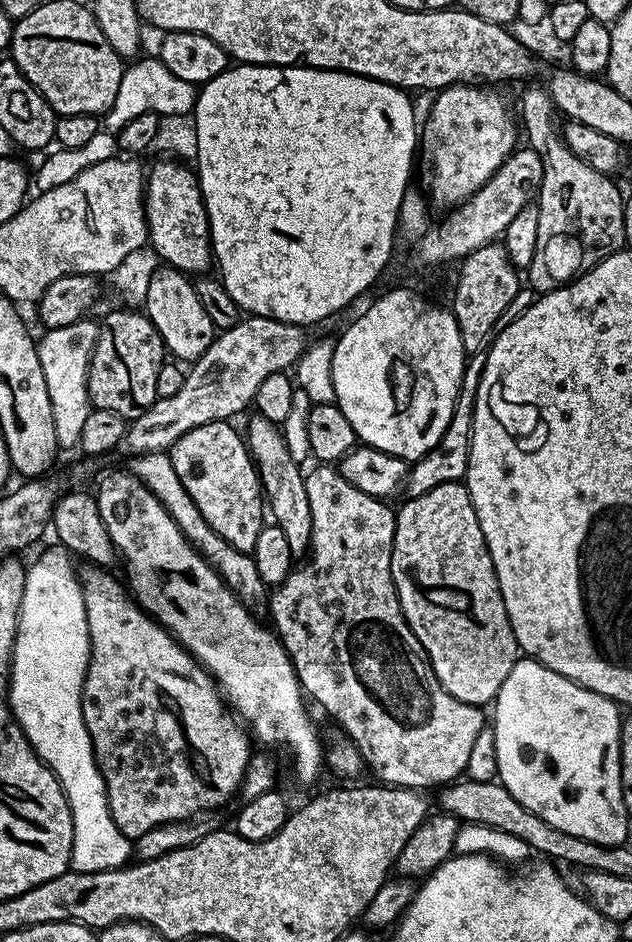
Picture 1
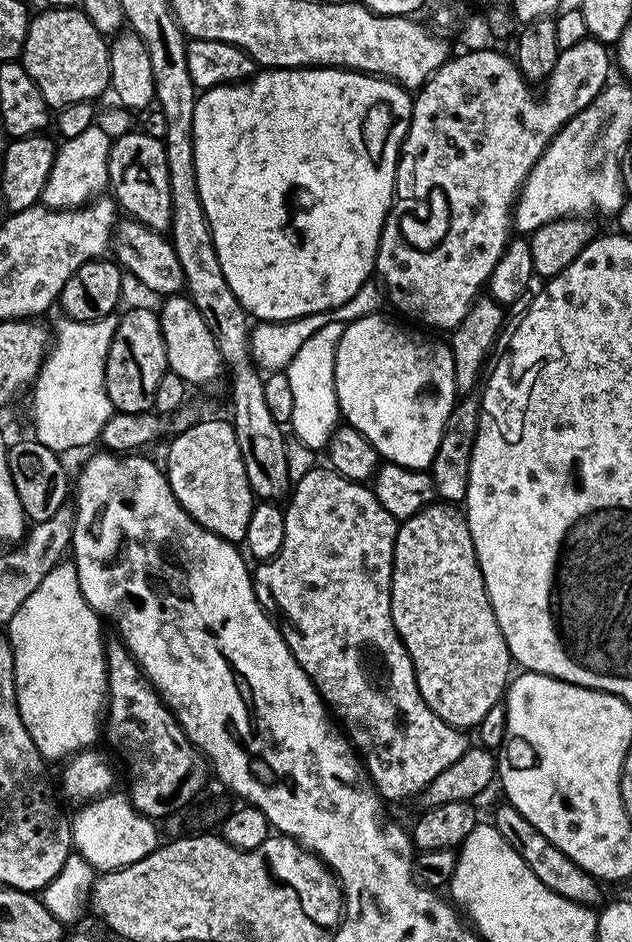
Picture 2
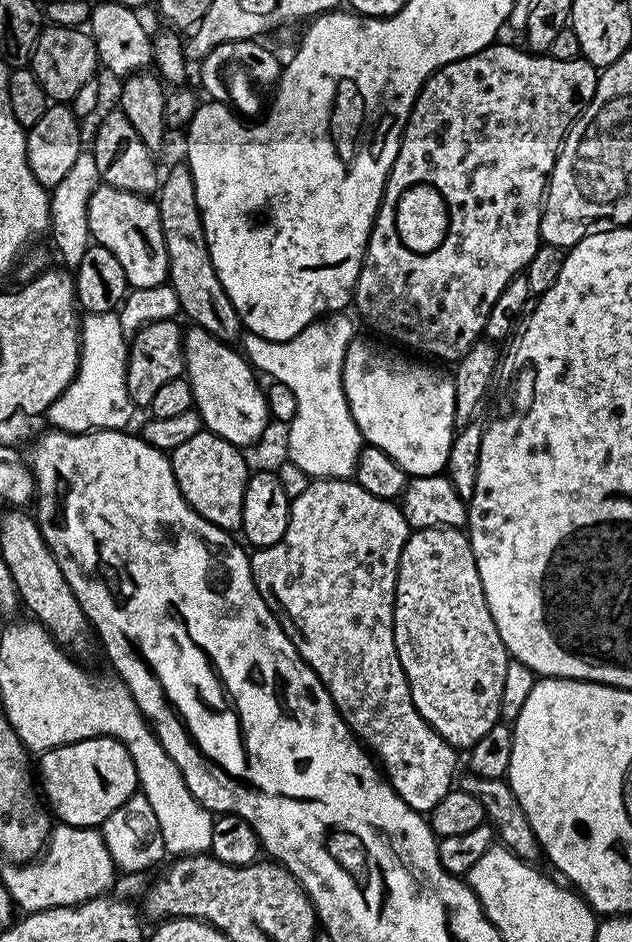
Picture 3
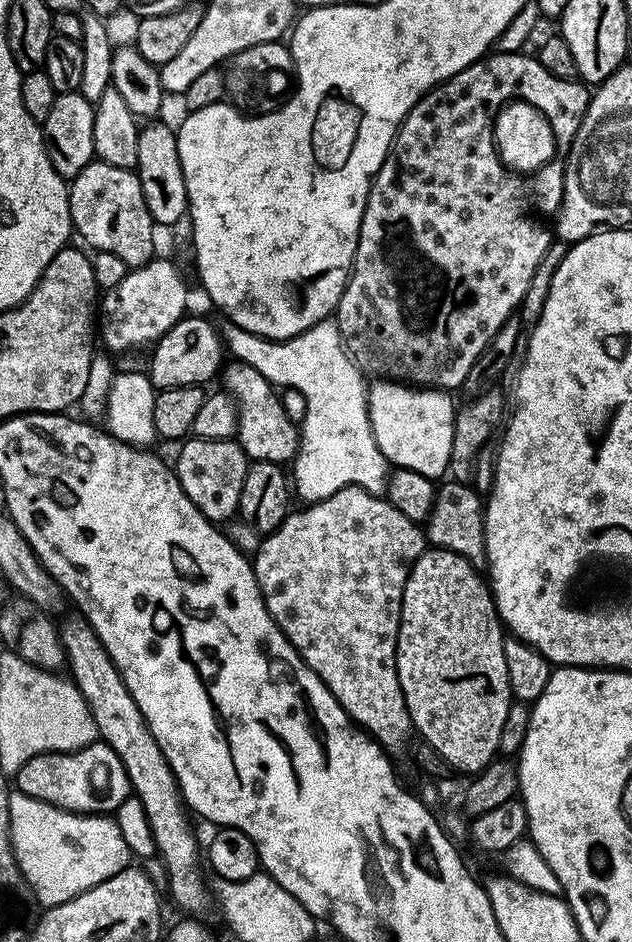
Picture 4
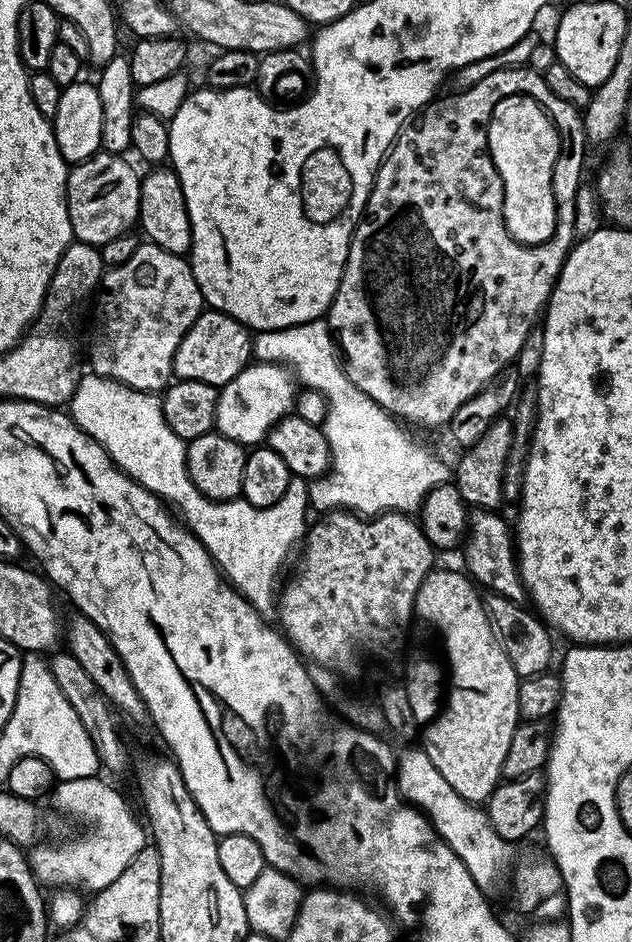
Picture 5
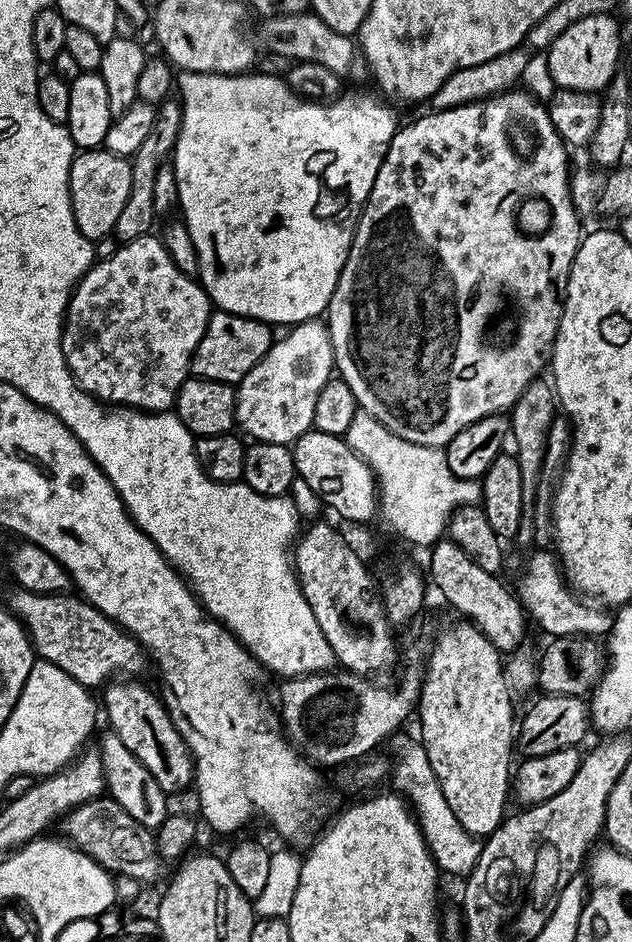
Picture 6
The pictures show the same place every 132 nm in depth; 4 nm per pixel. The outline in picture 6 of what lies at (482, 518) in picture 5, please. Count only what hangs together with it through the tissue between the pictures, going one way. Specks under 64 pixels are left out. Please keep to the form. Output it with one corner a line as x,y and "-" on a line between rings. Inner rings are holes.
536,551
538,552
525,562
524,569
520,572
520,588
518,587
520,605
528,613
531,623
535,627
537,624
545,632
545,637
548,638
558,636
607,637
608,632
612,629
613,613
595,603
585,602
573,591
562,575
560,562
555,551

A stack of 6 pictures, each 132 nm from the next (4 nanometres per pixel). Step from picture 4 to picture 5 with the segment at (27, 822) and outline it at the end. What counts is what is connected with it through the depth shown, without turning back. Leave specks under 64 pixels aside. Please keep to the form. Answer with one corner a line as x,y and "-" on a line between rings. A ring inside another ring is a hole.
91,776
61,780
53,787
51,807
65,817
82,818
91,824
91,828
68,842
37,845
31,851
29,864
41,883
60,884
56,886
64,888
86,888
89,892
100,891
114,882
133,860
134,854
147,845
148,834
143,823
136,820
125,798
101,778

